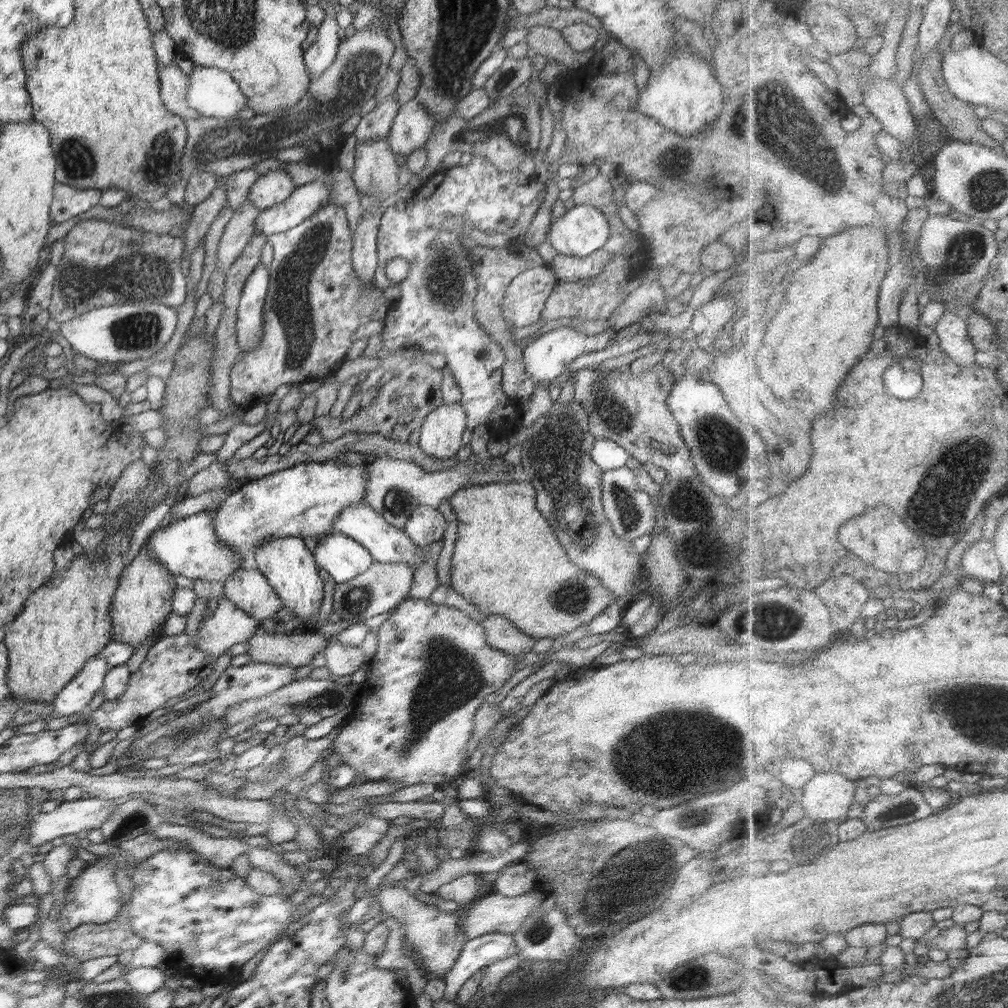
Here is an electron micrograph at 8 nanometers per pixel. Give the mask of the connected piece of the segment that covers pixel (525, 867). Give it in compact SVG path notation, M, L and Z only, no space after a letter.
M525 861L513 862L504 867L494 880L494 893L507 898L524 895L536 887L537 873Z

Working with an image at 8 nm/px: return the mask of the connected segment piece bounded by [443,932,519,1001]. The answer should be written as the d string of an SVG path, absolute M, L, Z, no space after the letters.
M490 932L478 938L467 939L452 969L444 975L446 990L443 998L454 1001L468 978L496 961L516 954L519 954L518 946L511 934Z

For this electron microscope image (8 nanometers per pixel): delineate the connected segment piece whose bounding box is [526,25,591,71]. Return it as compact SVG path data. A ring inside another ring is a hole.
M549 26L530 27L526 40L531 54L540 54L547 60L556 60L564 64L569 71L582 68L591 56L589 52L576 52L564 40L561 31Z

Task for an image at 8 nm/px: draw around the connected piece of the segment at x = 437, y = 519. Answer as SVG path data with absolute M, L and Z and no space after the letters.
M418 505L403 528L414 544L427 548L432 542L443 540L446 518L428 505Z

